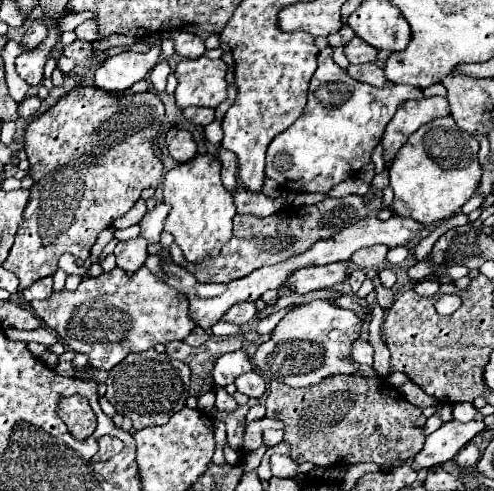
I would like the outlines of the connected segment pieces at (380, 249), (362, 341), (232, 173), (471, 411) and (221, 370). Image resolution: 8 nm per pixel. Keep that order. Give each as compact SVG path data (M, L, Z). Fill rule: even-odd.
M371 245L371 247L359 249L357 253L353 253L351 261L359 269L377 269L377 267L385 265L385 255L387 255L385 245Z
M359 337L353 343L353 361L361 365L373 365L373 347L367 337Z
M219 149L219 159L223 163L221 169L221 177L223 177L223 185L227 191L235 191L237 189L237 159L233 153L229 153L227 149Z
M463 402L453 405L452 412L455 420L469 422L473 420L474 415L478 413L478 410L472 405L472 403Z
M243 349L233 351L233 353L225 353L225 355L215 363L215 369L213 369L215 385L225 387L225 385L233 383L239 375L249 373L251 369L253 369L251 359L247 357L247 353L245 353Z

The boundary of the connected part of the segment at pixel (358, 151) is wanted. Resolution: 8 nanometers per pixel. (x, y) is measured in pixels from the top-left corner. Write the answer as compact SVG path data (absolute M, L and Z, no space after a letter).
M325 47L319 57L317 57L317 71L313 73L311 85L309 85L309 101L305 105L303 115L283 133L279 133L269 149L267 149L267 177L277 181L281 189L285 191L295 191L295 193L327 193L331 187L337 183L355 177L369 161L373 149L381 143L383 131L387 123L393 119L399 103L405 99L423 99L423 91L411 85L391 85L377 89L373 85L365 85L359 81L353 81L345 69L341 69L333 59L331 59L331 47Z

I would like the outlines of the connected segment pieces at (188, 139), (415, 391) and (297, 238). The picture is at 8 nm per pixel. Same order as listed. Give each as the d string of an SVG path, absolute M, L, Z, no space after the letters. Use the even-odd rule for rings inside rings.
M177 129L167 151L175 161L181 163L181 161L189 161L191 157L197 155L197 145L195 145L195 141L187 129Z
M413 381L403 383L403 385L399 387L399 391L401 391L401 393L403 393L403 395L413 403L413 405L417 405L417 407L421 407L421 409L439 403L435 397L429 397L429 395L427 395L419 385L415 385Z
M349 195L345 199L323 199L321 203L309 205L309 207L289 207L281 209L279 213L273 213L269 217L253 217L253 215L235 215L233 217L233 237L223 245L219 257L205 259L201 263L189 263L185 261L183 253L179 253L179 247L171 245L171 257L177 265L183 265L199 283L229 283L235 279L241 279L249 275L251 271L263 267L263 265L275 265L279 261L285 261L293 255L305 253L311 249L313 243L319 239L327 239L341 231L343 227L349 227L357 223L359 219L377 213L383 209L381 199L373 199L371 205L363 205L363 197Z

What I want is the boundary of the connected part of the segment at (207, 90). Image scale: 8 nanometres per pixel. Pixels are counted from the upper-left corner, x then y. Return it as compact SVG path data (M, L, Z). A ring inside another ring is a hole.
M199 57L199 59L181 59L177 69L175 69L175 77L179 81L177 89L175 89L175 99L177 99L177 107L185 109L185 107L217 107L219 103L223 103L227 99L227 83L225 83L225 63L221 59L207 59L207 57Z

